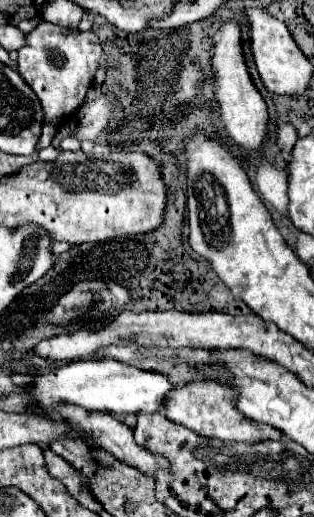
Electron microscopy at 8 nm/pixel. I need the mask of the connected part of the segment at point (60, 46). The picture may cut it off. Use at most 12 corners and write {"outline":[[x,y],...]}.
{"outline":[[42,22],[18,72],[44,108],[42,150],[74,116],[102,60],[94,32]]}

